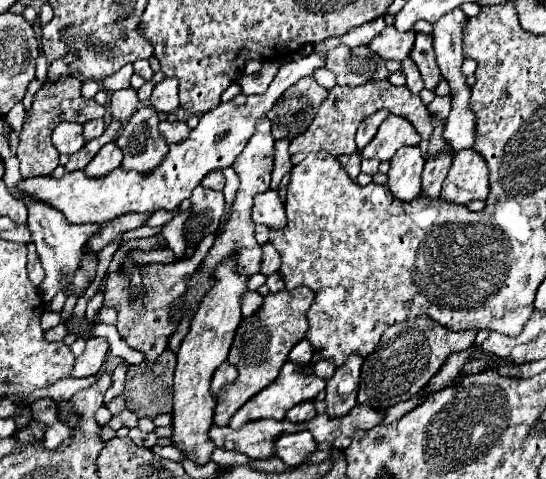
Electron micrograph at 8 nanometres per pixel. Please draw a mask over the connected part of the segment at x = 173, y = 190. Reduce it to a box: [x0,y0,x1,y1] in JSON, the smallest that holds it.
[17,54,325,224]

